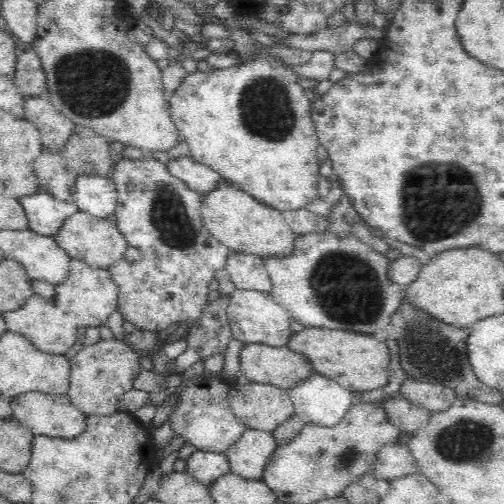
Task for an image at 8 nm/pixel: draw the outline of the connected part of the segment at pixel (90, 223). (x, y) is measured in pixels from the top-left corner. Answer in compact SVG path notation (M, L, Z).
M78 211L71 214L52 238L56 240L60 248L63 248L72 259L83 260L86 264L98 268L108 268L116 260L124 258L124 252L128 248L126 238L116 230L114 221L92 216L90 213Z

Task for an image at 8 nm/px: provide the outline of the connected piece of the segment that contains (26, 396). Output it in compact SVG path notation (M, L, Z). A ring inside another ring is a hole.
M36 391L27 392L12 398L11 409L12 418L26 425L36 435L44 434L44 436L56 438L73 438L80 436L84 430L87 430L87 415L76 408L66 395L50 395Z

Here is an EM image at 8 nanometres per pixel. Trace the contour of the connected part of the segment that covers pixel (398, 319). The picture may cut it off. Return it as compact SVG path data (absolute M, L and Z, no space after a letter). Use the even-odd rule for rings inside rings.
M405 301L393 314L392 326L398 334L402 368L404 368L408 378L452 390L457 398L468 398L491 405L502 402L502 394L478 380L470 362L468 362L466 340L470 327L454 328L432 318L427 312L419 310Z

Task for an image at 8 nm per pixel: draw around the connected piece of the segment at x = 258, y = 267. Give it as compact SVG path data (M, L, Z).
M232 252L224 271L237 289L254 289L266 293L272 290L271 278L264 268L263 258L259 256Z

